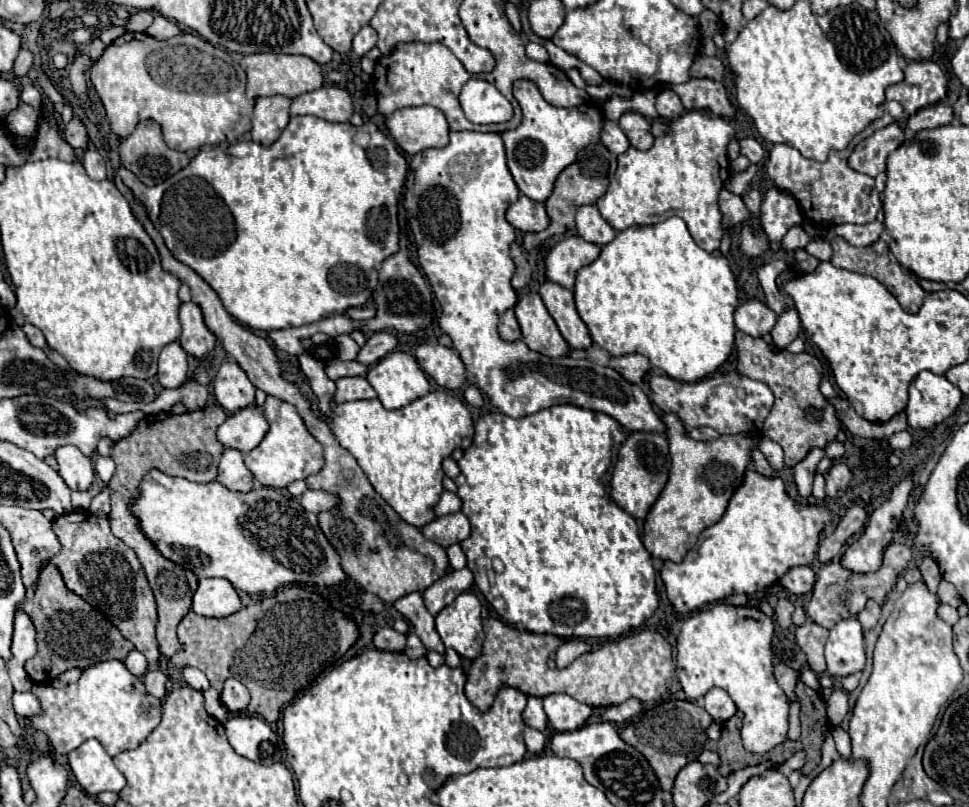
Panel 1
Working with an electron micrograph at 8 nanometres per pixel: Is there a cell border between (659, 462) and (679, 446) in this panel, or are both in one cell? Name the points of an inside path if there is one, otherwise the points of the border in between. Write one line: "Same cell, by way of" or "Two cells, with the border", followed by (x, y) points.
Two cells, with the border (641, 524), (646, 519), (653, 503), (658, 499), (658, 496), (669, 480), (671, 454), (669, 442), (664, 434)

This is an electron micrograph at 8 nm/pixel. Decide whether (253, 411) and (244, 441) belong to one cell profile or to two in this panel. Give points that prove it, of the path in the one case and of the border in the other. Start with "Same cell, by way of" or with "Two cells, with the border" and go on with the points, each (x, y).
Same cell, by way of (249, 437)

